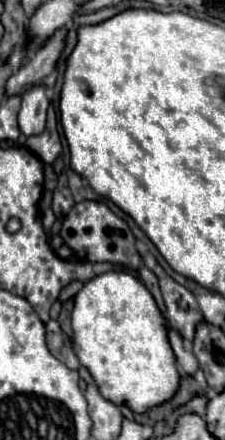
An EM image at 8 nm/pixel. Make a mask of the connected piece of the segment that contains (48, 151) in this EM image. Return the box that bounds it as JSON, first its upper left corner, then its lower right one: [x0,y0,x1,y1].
[27,107,61,163]

